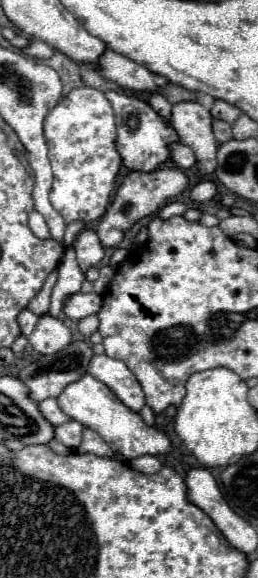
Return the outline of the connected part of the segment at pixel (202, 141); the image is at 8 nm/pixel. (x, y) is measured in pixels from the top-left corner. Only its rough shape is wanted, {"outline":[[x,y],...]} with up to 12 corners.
{"outline":[[197,101],[171,107],[171,125],[203,175],[215,171],[213,117]]}

